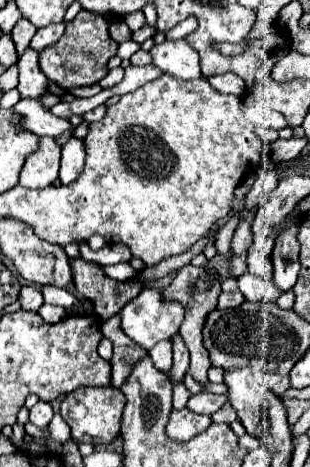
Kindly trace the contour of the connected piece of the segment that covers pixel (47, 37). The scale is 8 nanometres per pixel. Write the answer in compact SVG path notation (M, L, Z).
M52 23L52 25L46 25L42 29L36 31L36 35L32 37L30 41L30 49L34 51L42 51L46 47L50 47L50 43L56 43L64 33L64 23Z

